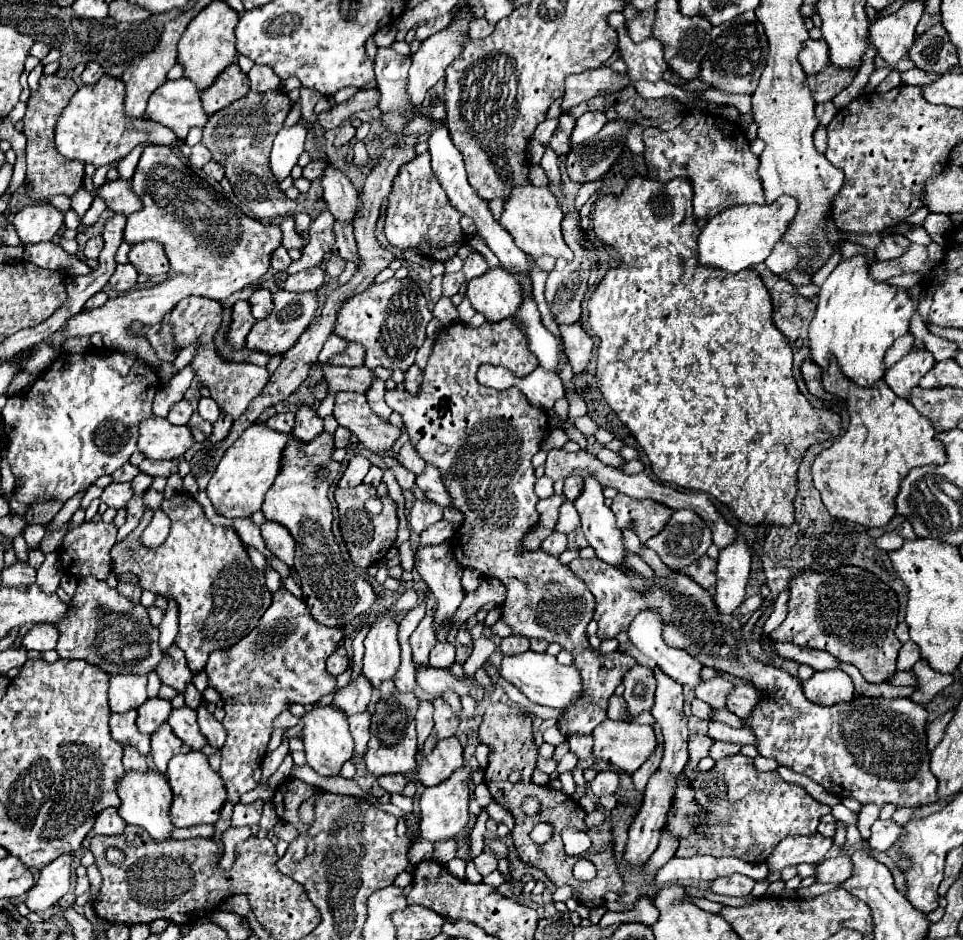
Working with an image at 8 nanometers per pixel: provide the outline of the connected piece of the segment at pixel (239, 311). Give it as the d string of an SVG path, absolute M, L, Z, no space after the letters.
M247 299L237 301L233 305L233 325L231 325L231 331L229 331L229 341L235 347L243 347L251 327L255 325L255 321L257 319L253 319L253 315L251 315L251 303Z

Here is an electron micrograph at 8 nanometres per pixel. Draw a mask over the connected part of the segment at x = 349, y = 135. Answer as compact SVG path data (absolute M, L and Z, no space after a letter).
M345 123L345 125L339 129L337 137L335 137L335 147L347 145L353 137L355 137L355 127L353 127L353 125L349 125L349 123Z

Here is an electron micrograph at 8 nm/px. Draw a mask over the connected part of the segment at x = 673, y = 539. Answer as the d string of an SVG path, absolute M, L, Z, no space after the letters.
M679 509L665 529L645 545L657 551L669 569L683 569L705 555L711 543L711 527L691 509Z

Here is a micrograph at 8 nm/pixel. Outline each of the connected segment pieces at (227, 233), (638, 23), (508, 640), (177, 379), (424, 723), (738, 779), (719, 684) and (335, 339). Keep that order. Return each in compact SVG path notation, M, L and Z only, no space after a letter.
M147 145L133 177L135 181L131 185L135 195L141 199L143 209L127 217L123 241L129 245L143 241L155 241L163 245L170 265L167 281L155 287L111 297L99 309L83 309L69 317L45 341L55 349L55 353L63 353L65 339L83 335L91 337L93 333L101 333L107 349L121 353L131 351L145 359L149 367L157 369L159 357L155 349L143 335L133 335L131 325L157 325L181 299L191 295L223 301L229 299L235 291L259 283L269 269L271 253L281 245L281 229L277 225L263 225L247 217L233 203L229 207L229 199L215 191L197 173L193 173L169 147Z
M651 7L649 11L641 11L633 21L625 23L627 25L627 31L631 35L633 41L641 43L643 39L649 39L653 35L653 23L655 23L655 17L657 17L657 9Z
M521 635L505 637L505 639L501 641L501 651L503 651L503 655L525 653L525 651L529 651L529 639L525 639L525 637L521 637Z
M187 365L183 371L179 371L171 381L167 381L165 385L159 387L157 395L155 395L155 403L153 403L153 415L165 417L171 409L171 405L175 405L177 401L181 401L181 397L185 395L185 391L189 389L191 381L193 381L195 373L193 369Z
M431 701L419 703L415 721L417 721L417 743L419 743L419 749L421 749L425 739L429 737L429 733L433 729L433 703Z
M731 755L715 763L707 773L693 777L697 801L713 815L713 833L699 839L679 841L677 857L713 855L737 857L749 863L765 863L775 845L787 835L813 835L819 819L831 813L829 805L815 801L801 785L787 783L777 771L757 771L753 759L745 755Z
M715 677L711 681L703 681L697 685L695 695L697 699L709 703L715 709L727 709L727 695L731 693L733 683L725 677Z
M331 333L331 335L329 335L329 339L325 341L325 345L323 345L321 353L319 353L319 361L321 361L321 363L329 361L331 357L335 357L335 355L343 353L343 351L347 349L347 345L349 345L349 343L347 343L347 339L343 339L343 337L339 337L339 335Z

